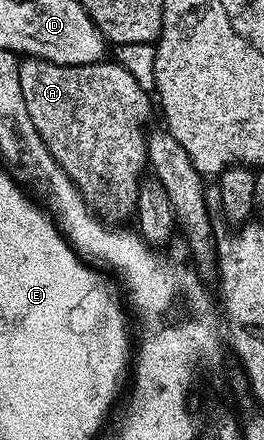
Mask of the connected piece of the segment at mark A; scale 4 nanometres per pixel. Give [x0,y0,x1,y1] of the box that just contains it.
[17,57,153,221]

